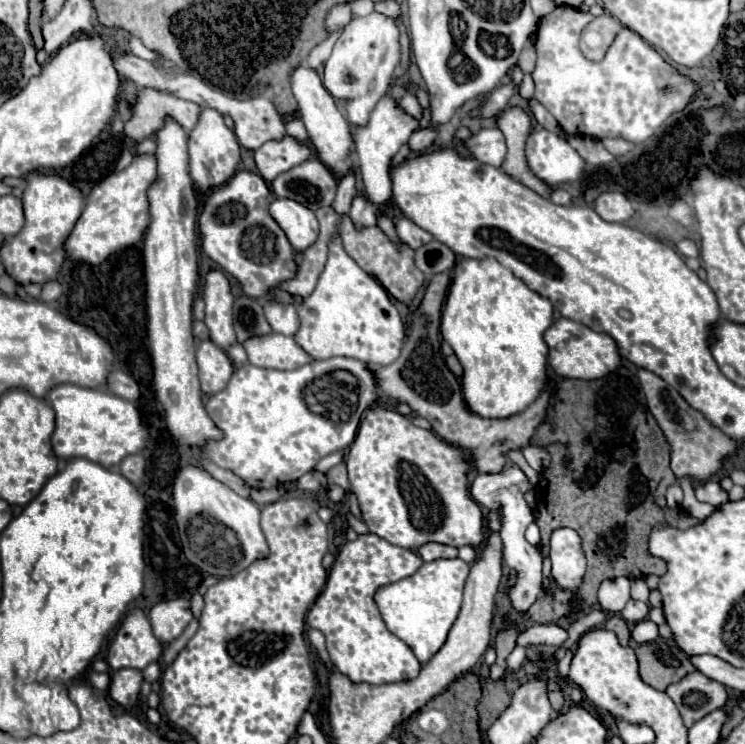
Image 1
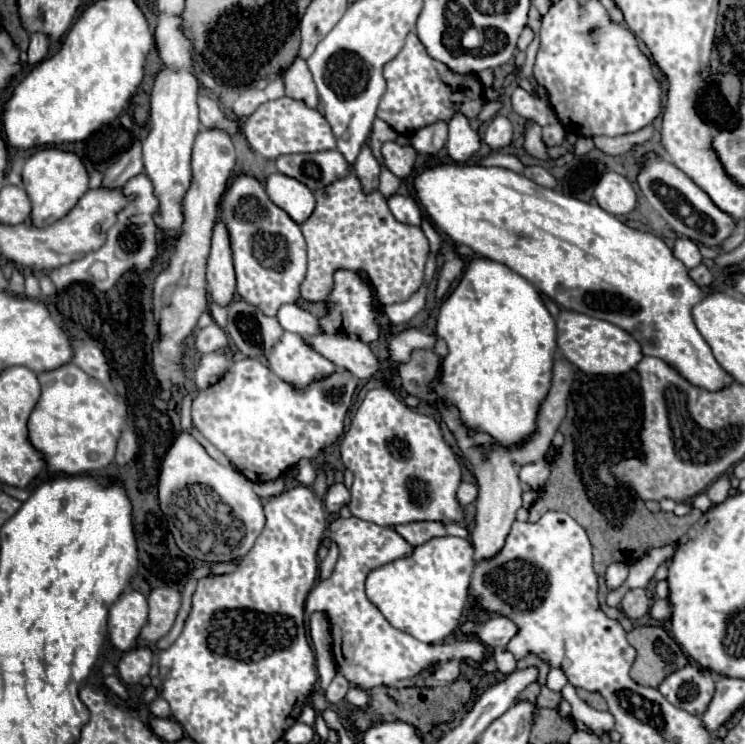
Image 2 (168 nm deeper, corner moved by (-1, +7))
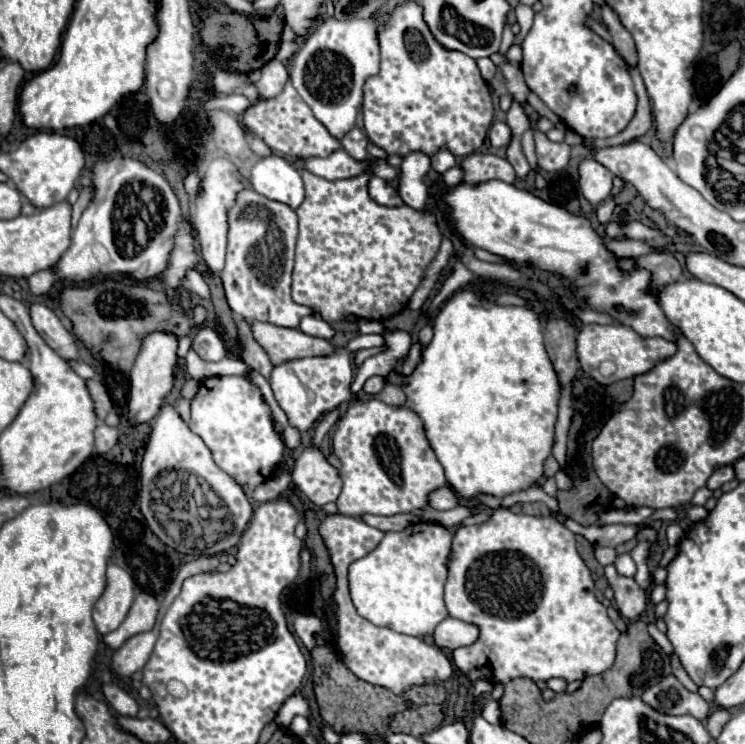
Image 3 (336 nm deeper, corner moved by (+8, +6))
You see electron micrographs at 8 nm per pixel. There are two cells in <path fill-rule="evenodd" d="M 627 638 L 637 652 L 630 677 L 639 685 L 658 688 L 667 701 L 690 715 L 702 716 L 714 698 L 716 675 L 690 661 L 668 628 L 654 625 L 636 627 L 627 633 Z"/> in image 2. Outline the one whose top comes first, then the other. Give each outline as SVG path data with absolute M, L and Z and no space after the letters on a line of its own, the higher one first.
M636 627L627 638L637 652L630 677L639 685L657 688L668 675L690 662L668 628Z
M690 661L662 681L658 688L666 700L690 713L702 716L714 698L717 677L709 669Z

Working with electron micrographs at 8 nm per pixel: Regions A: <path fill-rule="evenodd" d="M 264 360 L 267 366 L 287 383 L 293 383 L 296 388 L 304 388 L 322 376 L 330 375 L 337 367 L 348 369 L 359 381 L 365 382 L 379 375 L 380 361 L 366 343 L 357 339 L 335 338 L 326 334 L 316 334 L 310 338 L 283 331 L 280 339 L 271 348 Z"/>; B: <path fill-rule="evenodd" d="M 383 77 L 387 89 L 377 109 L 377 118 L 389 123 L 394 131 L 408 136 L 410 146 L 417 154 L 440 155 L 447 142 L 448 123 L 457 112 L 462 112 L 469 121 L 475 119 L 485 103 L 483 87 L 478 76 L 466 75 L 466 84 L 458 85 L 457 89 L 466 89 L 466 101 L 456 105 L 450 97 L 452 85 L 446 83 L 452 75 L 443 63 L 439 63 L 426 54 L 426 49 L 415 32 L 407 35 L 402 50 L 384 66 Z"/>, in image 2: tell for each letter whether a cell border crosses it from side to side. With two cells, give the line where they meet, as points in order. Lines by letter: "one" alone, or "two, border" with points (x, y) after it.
A: two, border (309, 338), (308, 341), (312, 346), (336, 367)
B: two, border (446, 121), (435, 119), (431, 123), (427, 123), (414, 130), (408, 136)

